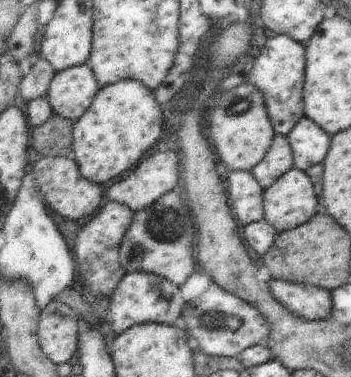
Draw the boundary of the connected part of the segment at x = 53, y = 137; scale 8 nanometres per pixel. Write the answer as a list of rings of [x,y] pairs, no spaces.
[[[52,114],[47,122],[35,127],[31,136],[35,157],[71,157],[73,121]]]

